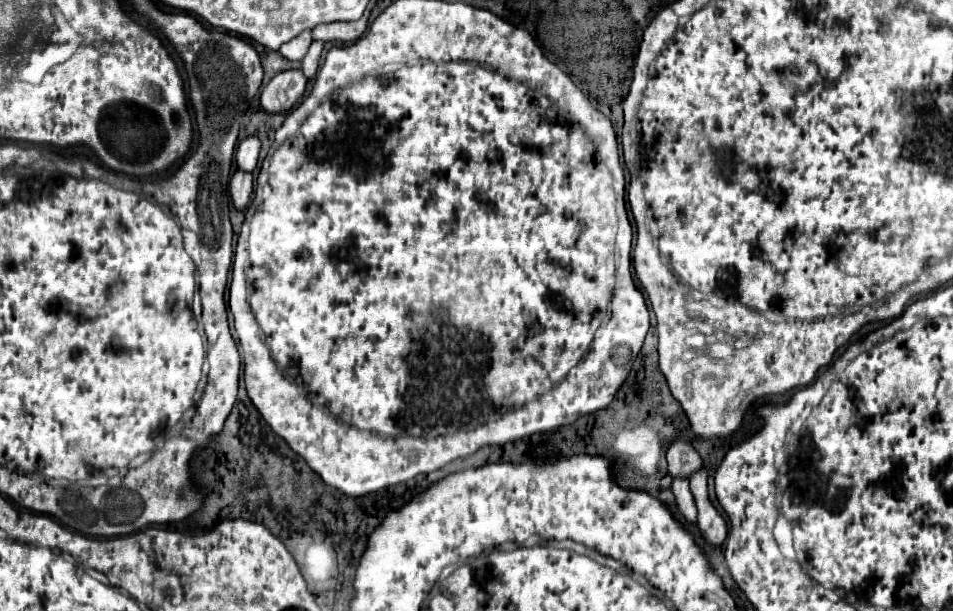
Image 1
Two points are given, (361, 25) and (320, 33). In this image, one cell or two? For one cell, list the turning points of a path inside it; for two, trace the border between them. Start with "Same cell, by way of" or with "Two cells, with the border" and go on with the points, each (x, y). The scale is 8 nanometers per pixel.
Same cell, by way of (344, 30)

